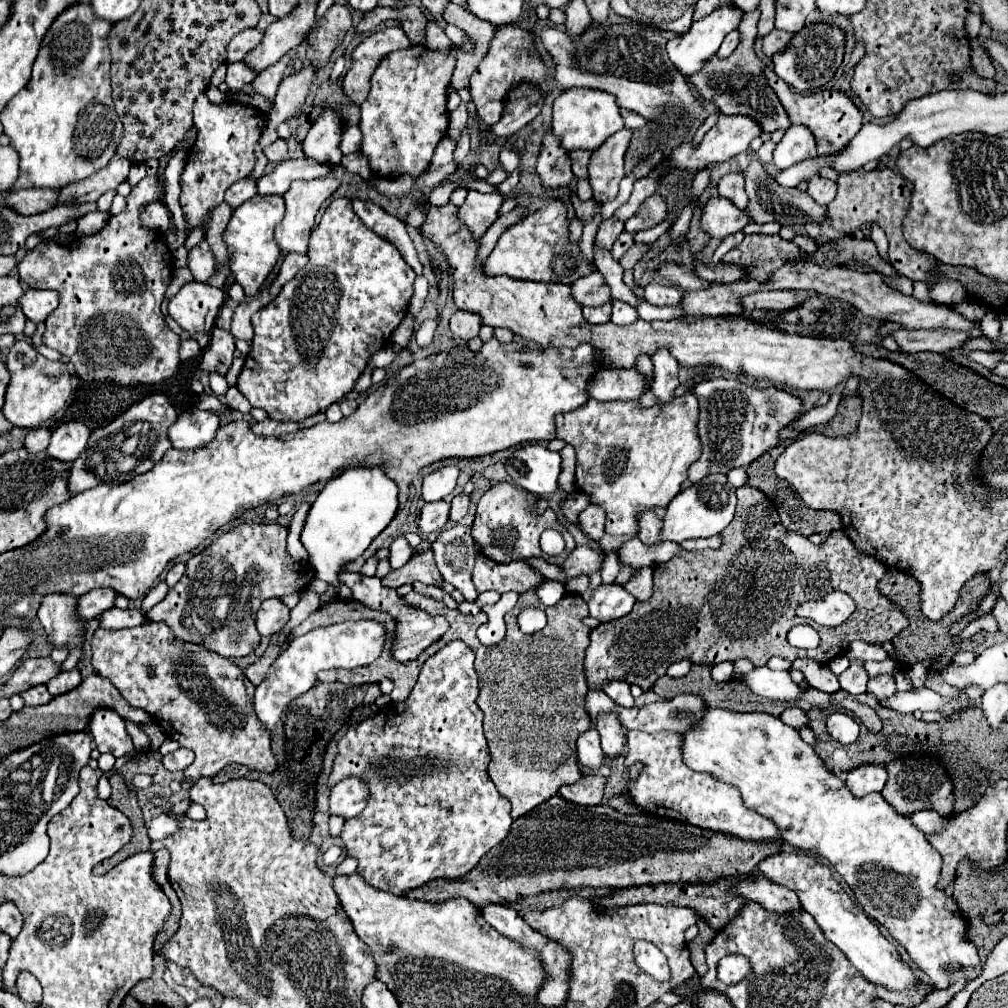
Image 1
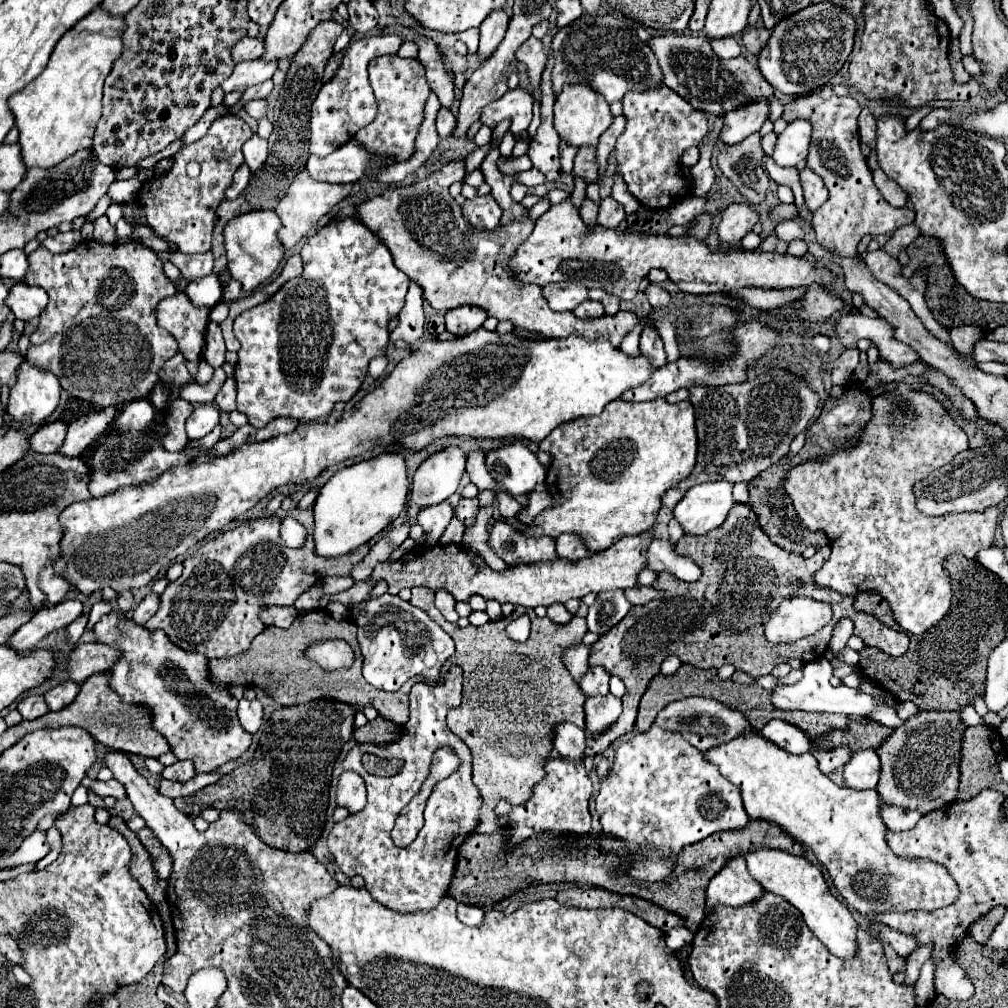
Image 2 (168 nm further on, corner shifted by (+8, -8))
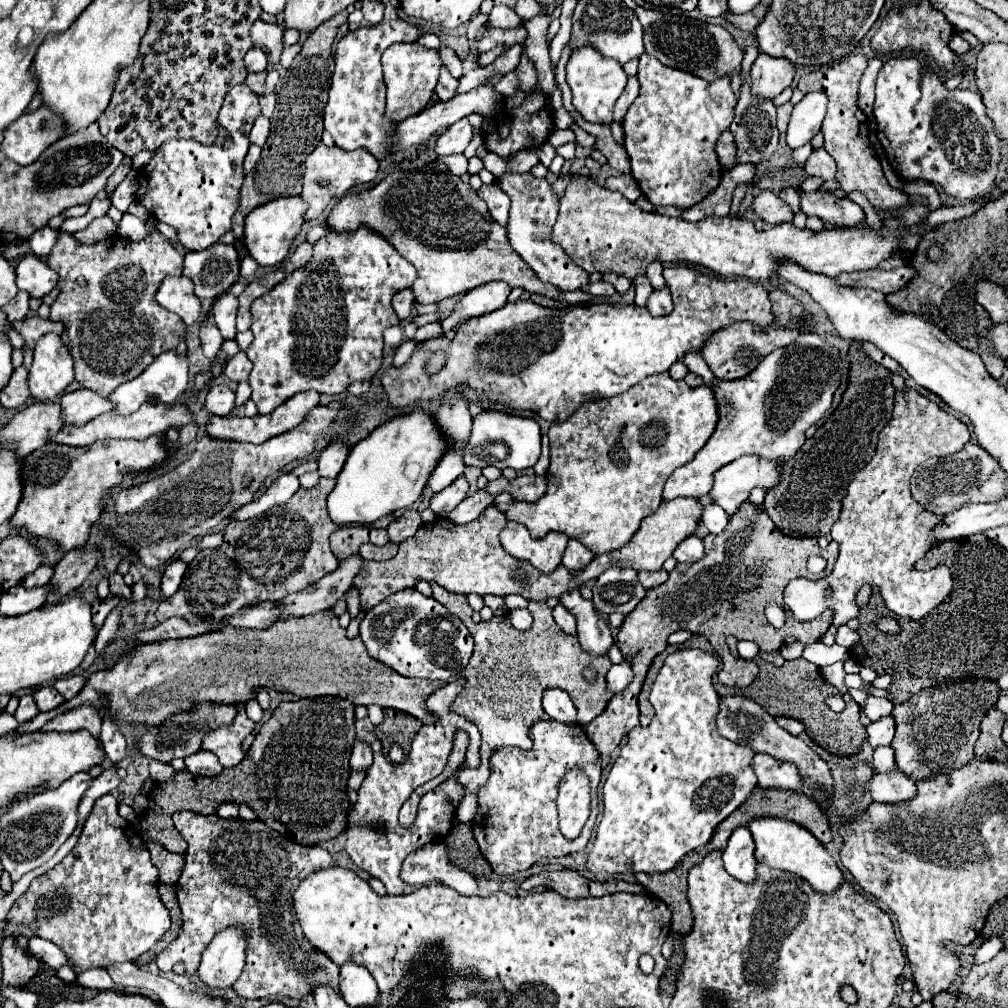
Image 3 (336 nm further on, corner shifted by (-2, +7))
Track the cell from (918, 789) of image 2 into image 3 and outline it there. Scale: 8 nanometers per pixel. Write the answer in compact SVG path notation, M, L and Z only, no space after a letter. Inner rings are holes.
M950 682L946 688L928 688L912 694L906 704L894 708L896 736L892 748L896 752L896 764L906 776L918 780L918 776L938 776L962 768L962 764L974 758L974 744L980 734L980 722L986 712L996 704L1000 688L996 682Z

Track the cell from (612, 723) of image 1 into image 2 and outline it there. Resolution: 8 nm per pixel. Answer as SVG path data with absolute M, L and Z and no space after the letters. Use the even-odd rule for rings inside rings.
M614 695L600 697L600 699L586 699L586 731L590 737L598 737L606 733L622 713L622 701Z

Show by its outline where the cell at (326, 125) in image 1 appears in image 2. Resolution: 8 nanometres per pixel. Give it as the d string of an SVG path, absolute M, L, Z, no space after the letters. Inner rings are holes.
M382 35L382 37L362 37L354 43L350 43L344 51L342 65L338 73L322 85L318 97L312 103L310 111L310 153L316 157L326 157L336 147L342 147L346 141L350 141L356 131L364 125L368 125L376 115L376 103L374 93L368 83L368 63L376 55L388 55L396 53L402 45L402 39L396 35Z

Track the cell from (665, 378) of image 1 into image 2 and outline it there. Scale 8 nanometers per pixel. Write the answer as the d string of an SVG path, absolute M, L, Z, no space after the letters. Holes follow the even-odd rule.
M646 327L642 331L642 337L640 337L640 351L642 355L650 361L650 365L654 369L660 369L664 367L668 361L666 361L666 351L664 351L664 343L658 335L658 331L652 331L652 327Z

